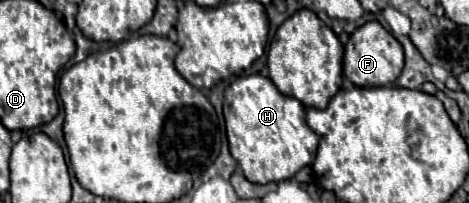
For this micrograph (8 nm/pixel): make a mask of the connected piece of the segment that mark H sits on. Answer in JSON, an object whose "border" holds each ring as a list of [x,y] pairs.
{"border":[[[261,74],[237,78],[227,90],[223,98],[223,116],[225,118],[225,132],[229,140],[231,156],[239,162],[245,178],[253,184],[269,184],[293,178],[301,168],[309,166],[317,154],[317,134],[309,130],[305,122],[305,108],[295,98],[283,96],[269,78]]]}

